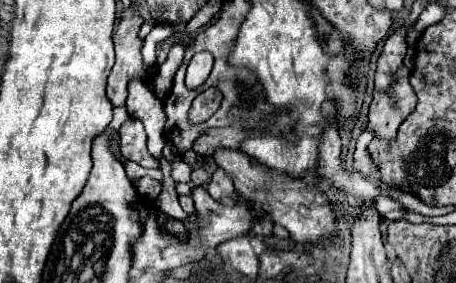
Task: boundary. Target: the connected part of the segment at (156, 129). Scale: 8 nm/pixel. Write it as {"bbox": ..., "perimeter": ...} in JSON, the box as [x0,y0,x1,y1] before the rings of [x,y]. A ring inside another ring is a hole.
{"bbox":[127,79,165,157],"perimeter":[[[135,79],[129,83],[127,111],[131,115],[137,115],[137,119],[145,125],[145,131],[149,137],[149,153],[153,157],[159,157],[165,145],[163,101],[157,99],[157,95],[147,87],[147,83],[143,83],[141,79]]]}

